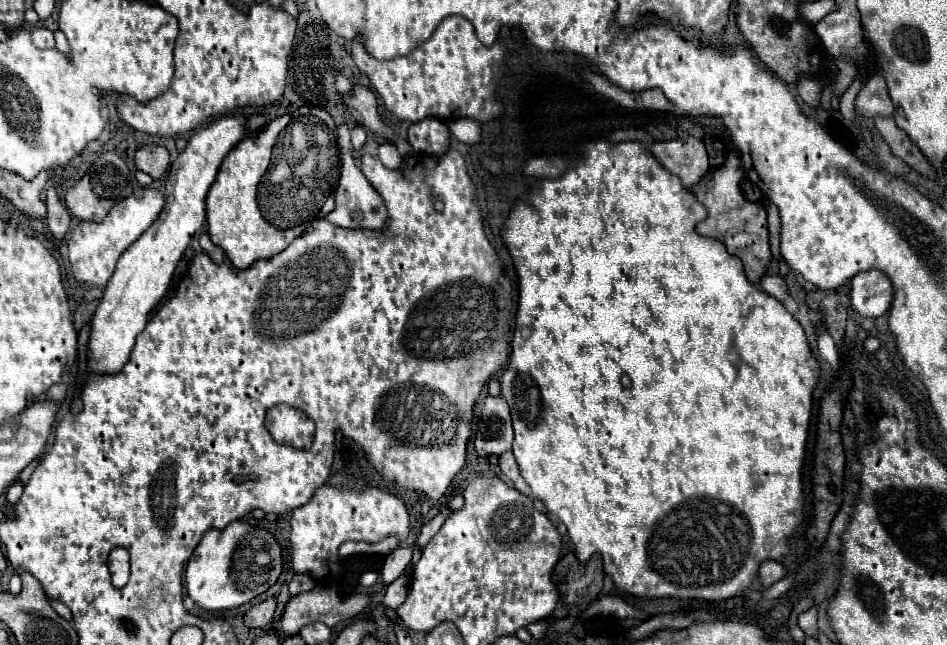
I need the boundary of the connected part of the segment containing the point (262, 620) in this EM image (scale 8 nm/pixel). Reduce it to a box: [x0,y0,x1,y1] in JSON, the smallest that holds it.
[244,598,276,628]

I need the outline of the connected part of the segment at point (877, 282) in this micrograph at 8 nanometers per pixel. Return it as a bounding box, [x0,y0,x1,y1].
[852,270,894,318]

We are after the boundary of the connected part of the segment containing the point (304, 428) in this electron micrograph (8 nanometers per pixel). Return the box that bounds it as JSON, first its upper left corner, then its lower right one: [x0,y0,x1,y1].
[266,404,314,450]

